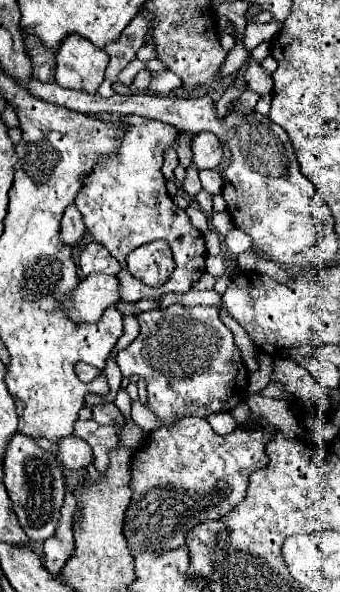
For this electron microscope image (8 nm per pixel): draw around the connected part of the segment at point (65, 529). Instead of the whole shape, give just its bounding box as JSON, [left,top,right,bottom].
[42,486,77,575]

